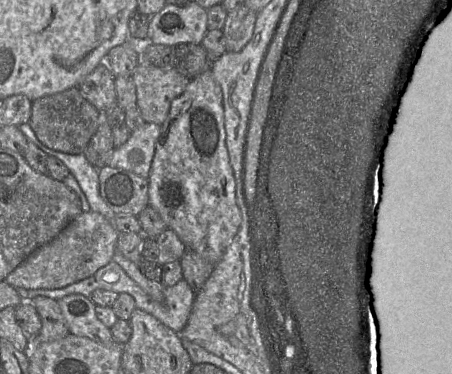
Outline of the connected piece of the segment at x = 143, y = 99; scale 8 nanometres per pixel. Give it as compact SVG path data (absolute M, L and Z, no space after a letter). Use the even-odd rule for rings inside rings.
M142 60L132 78L143 120L159 125L166 120L171 102L184 92L190 81L174 68L159 68Z

